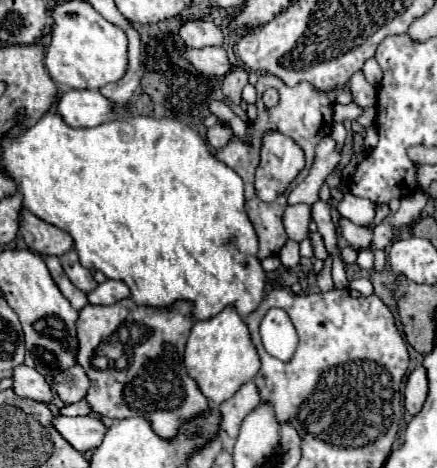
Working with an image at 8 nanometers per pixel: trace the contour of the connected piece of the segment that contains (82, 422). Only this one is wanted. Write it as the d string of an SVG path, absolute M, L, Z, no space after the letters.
M56 416L54 418L54 428L58 430L58 434L78 452L88 452L96 446L100 446L104 434L106 434L106 426L102 424L102 420L98 416Z

